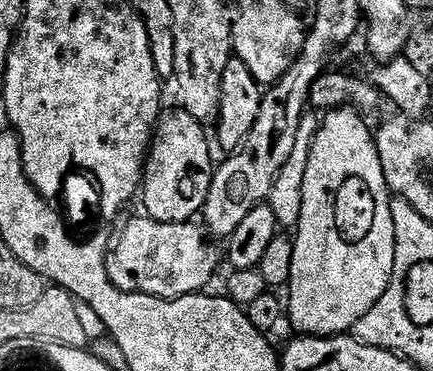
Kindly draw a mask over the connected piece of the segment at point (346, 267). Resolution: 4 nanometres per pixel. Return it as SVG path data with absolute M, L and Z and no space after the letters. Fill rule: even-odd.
M342 107L332 109L320 120L319 130L316 131L315 138L312 140L311 150L308 155L308 166L305 167L304 171L303 202L300 205L300 215L297 218L299 230L293 233L295 250L293 251L293 271L291 272L291 280L289 282L291 294L285 297L286 316L289 319L291 316L291 325L296 329L294 332L299 335L306 335L308 337L337 337L350 334L354 330L355 324L361 319L361 315L365 315L369 311L369 307L373 307L373 303L377 303L377 299L381 299L381 295L385 295L385 287L389 287L391 282L393 255L395 254L393 215L391 214L393 194L387 188L387 180L379 162L379 152L375 146L373 129L370 129L362 119L364 118L354 108Z

